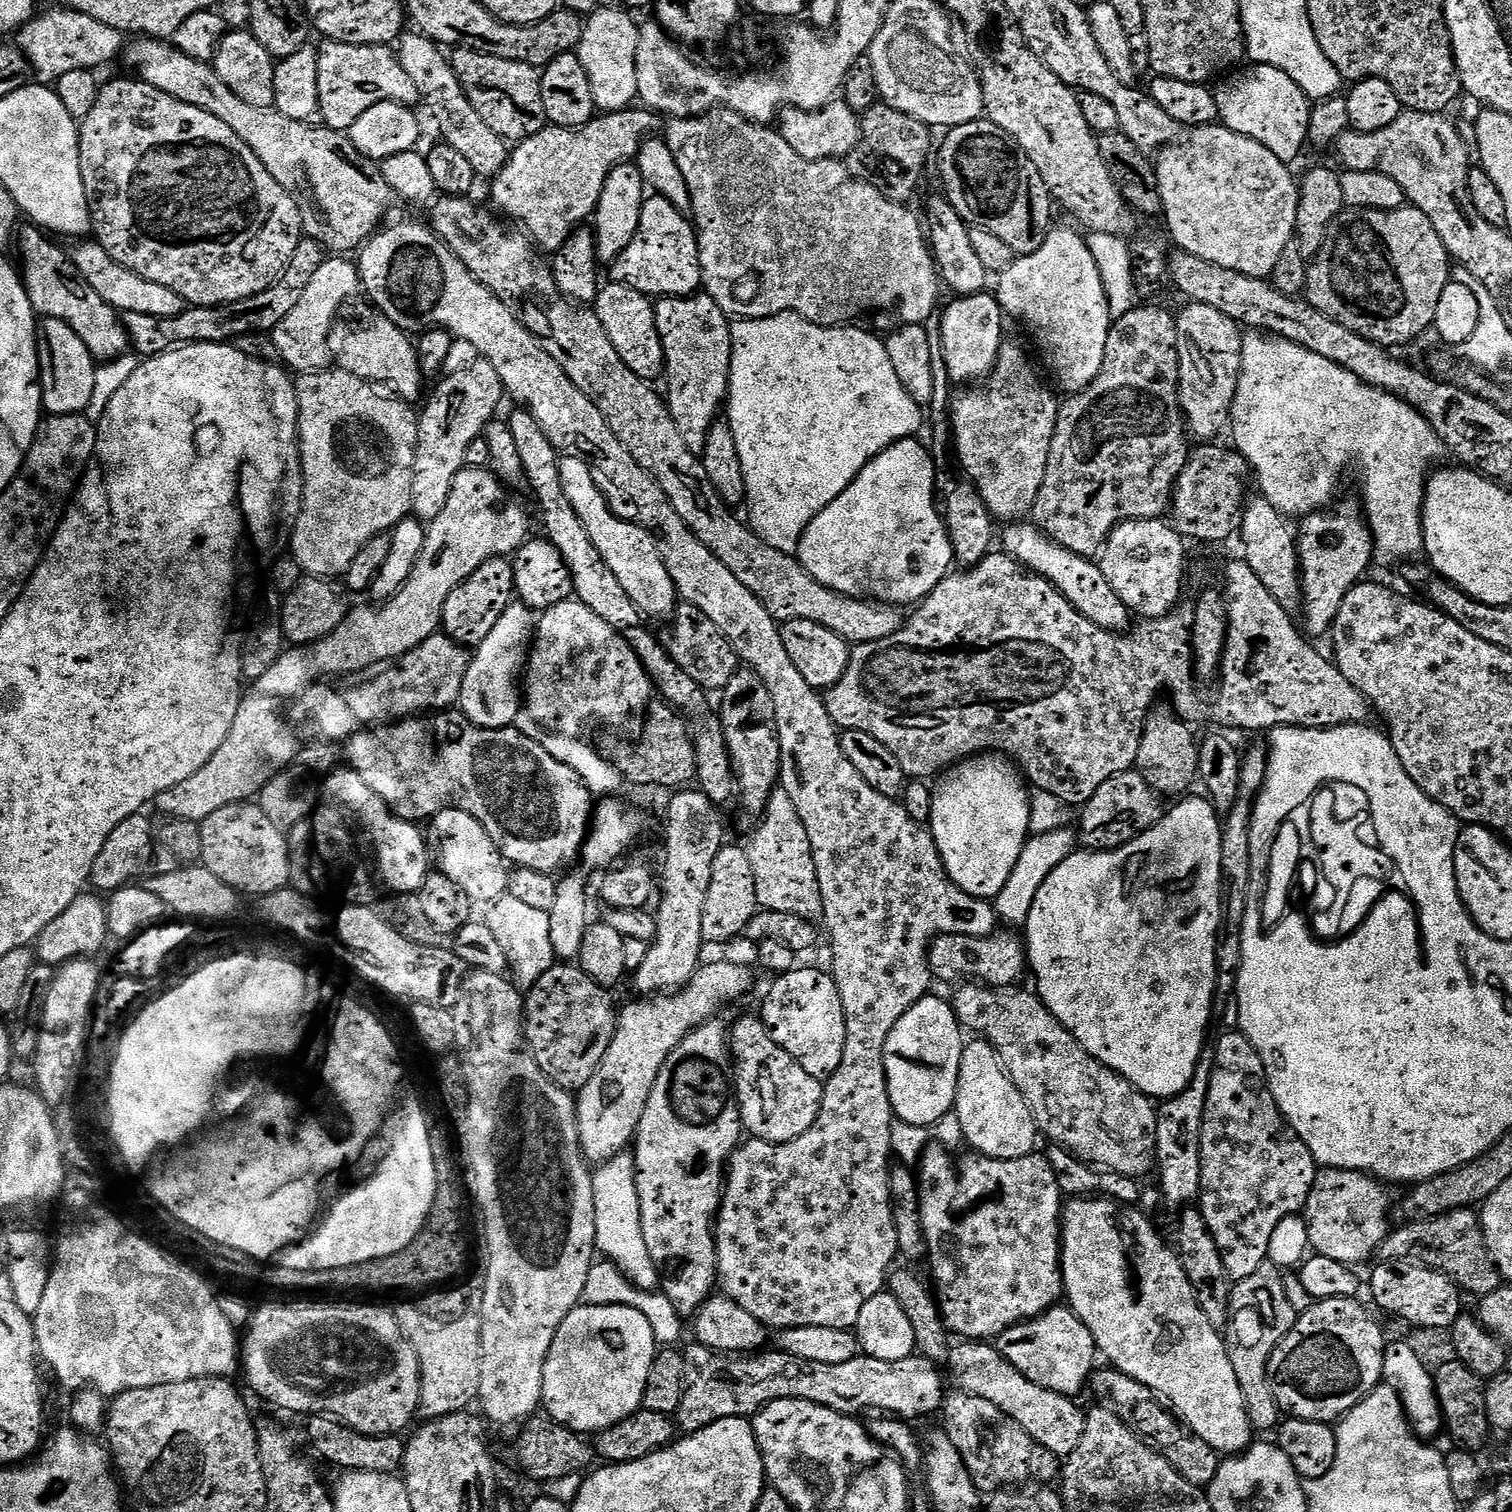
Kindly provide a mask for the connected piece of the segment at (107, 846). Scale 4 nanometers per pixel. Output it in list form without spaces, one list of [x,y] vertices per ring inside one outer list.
[[[144,814],[128,816],[106,838],[102,846],[102,851],[98,853],[98,858],[94,858],[92,867],[91,887],[97,893],[111,894],[119,888],[127,888],[133,882],[143,882],[149,876],[158,874],[170,874],[178,866],[178,861],[166,846],[160,844],[160,837],[157,829],[152,828],[150,821]]]

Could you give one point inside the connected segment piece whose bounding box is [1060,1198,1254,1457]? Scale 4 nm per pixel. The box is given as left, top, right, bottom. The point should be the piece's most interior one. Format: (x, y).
(1132, 1295)

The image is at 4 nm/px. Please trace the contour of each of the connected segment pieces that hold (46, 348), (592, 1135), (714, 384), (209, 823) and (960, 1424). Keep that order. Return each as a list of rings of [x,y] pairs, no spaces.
[[[43,317],[36,326],[36,353],[40,363],[40,403],[43,411],[50,416],[75,416],[87,413],[92,399],[96,396],[97,361],[93,360],[90,350],[86,350],[86,342],[66,326],[66,322],[58,322],[58,318]]]
[[[716,960],[713,964],[701,963],[688,983],[675,992],[636,998],[640,1000],[619,1009],[616,1029],[601,1064],[575,1097],[578,1138],[585,1160],[596,1166],[607,1164],[635,1141],[654,1078],[658,1078],[658,1070],[662,1070],[674,1046],[699,1024],[713,1019],[723,1004],[742,999],[751,988],[752,972],[746,965]]]
[[[693,294],[690,296],[666,296],[657,299],[654,304],[656,311],[657,330],[661,336],[662,346],[664,347],[664,362],[666,365],[666,379],[668,378],[668,396],[666,392],[666,407],[669,414],[674,418],[674,426],[678,426],[678,434],[682,434],[682,442],[686,442],[686,446],[690,451],[700,454],[703,453],[706,446],[706,434],[710,430],[710,426],[721,415],[722,409],[725,407],[728,399],[728,383],[730,382],[730,366],[732,365],[732,325],[730,318],[718,306],[718,302],[714,302],[714,298],[710,298],[706,294]]]
[[[245,802],[242,804],[231,804],[222,806],[222,810],[217,810],[215,814],[210,814],[210,818],[199,821],[200,833],[202,834],[202,854],[200,860],[203,867],[210,870],[210,874],[222,878],[226,886],[243,894],[245,897],[269,896],[278,890],[289,887],[292,867],[288,857],[288,836],[266,814],[262,814],[259,803]]]
[[[963,1390],[949,1391],[944,1397],[942,1430],[962,1454],[970,1478],[984,1494],[995,1494],[1009,1486],[1024,1486],[1029,1482],[1052,1482],[1062,1472],[1061,1461],[1046,1446],[1034,1442],[1018,1422],[1014,1422],[994,1402]]]

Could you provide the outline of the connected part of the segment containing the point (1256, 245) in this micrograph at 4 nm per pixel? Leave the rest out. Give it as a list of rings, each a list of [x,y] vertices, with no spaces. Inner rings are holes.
[[[1205,124],[1200,128],[1193,129],[1188,138],[1177,141],[1168,147],[1161,149],[1154,162],[1157,188],[1162,202],[1162,216],[1166,218],[1168,232],[1171,238],[1176,242],[1176,248],[1179,251],[1194,254],[1195,257],[1203,258],[1206,262],[1214,262],[1216,266],[1225,267],[1226,270],[1235,270],[1240,274],[1246,274],[1247,277],[1258,277],[1260,279],[1269,279],[1272,272],[1276,269],[1278,261],[1285,250],[1291,245],[1294,238],[1297,210],[1299,206],[1299,183],[1293,178],[1291,167],[1275,156],[1266,146],[1256,142],[1250,137],[1241,135],[1228,129],[1223,124]]]

